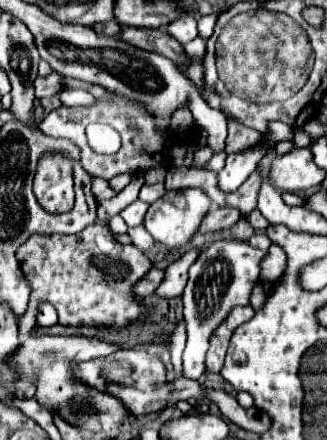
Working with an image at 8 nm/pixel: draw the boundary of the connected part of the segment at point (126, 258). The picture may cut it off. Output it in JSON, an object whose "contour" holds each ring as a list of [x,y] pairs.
{"contour":[[[94,223],[86,227],[82,233],[76,235],[34,235],[30,241],[26,241],[18,253],[16,253],[22,271],[32,285],[32,295],[26,313],[18,319],[18,333],[22,337],[30,335],[30,331],[36,325],[36,313],[38,305],[42,301],[50,301],[58,311],[58,321],[62,325],[100,325],[100,327],[122,327],[134,321],[142,313],[140,297],[132,295],[132,287],[150,271],[152,263],[150,259],[138,251],[134,245],[122,245],[114,239],[110,229],[104,223]]]}

